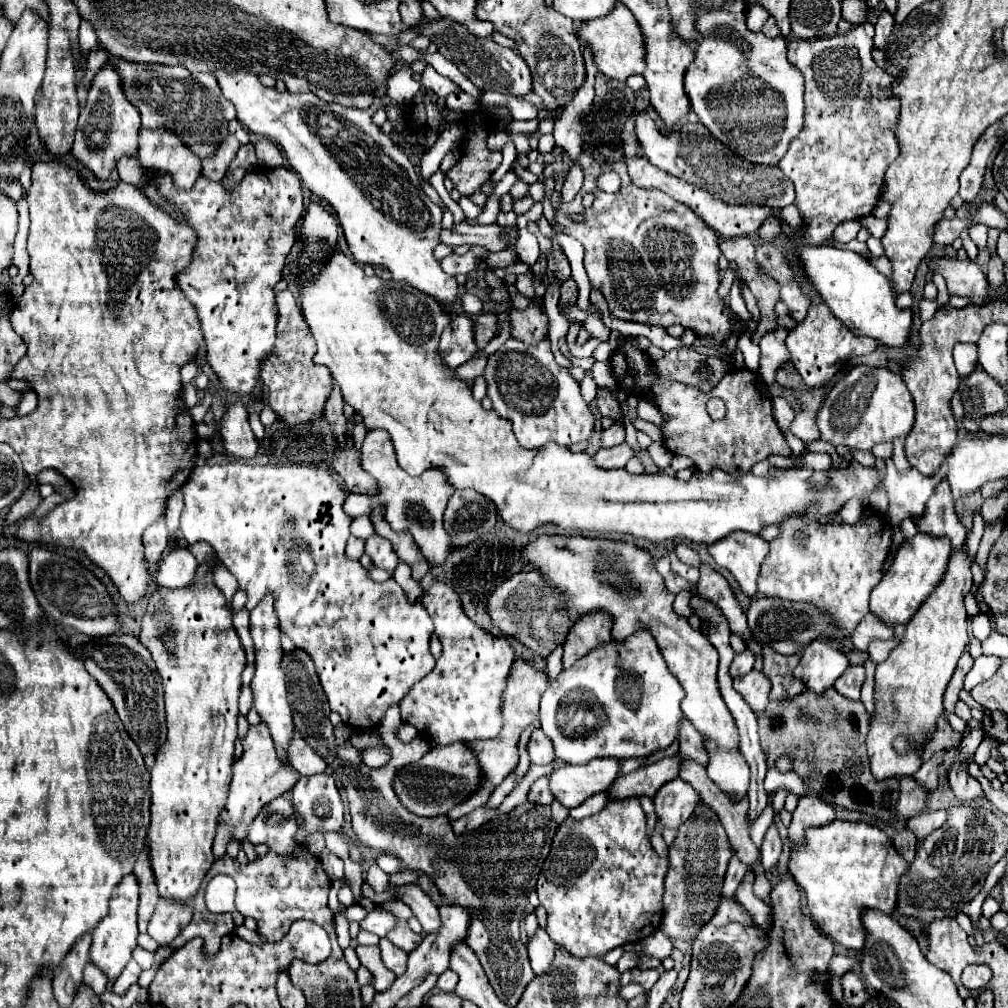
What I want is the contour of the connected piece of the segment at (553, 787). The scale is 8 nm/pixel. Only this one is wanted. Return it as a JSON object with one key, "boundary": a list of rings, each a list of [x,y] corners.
{"boundary":[[[597,758],[585,766],[561,764],[549,776],[549,790],[565,808],[575,808],[585,798],[605,792],[617,778],[617,768],[617,758]]]}

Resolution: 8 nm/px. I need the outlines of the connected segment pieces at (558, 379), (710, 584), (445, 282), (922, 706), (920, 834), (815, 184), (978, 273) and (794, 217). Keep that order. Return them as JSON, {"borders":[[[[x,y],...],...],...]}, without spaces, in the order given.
{"borders":[[[[509,338],[503,346],[503,354],[495,352],[487,358],[483,378],[495,412],[511,420],[517,440],[527,450],[539,450],[547,442],[569,446],[585,442],[591,436],[595,420],[581,396],[579,382],[567,368],[555,362],[549,338],[543,338],[537,346]]],[[[707,564],[701,566],[699,594],[705,596],[707,600],[713,600],[719,606],[719,610],[725,614],[725,618],[727,618],[729,628],[731,628],[733,634],[751,636],[749,626],[747,626],[747,620],[745,620],[745,612],[737,604],[731,586],[727,584],[727,580],[719,572],[715,572]]],[[[215,68],[213,74],[223,96],[237,108],[237,120],[255,136],[269,138],[279,144],[301,184],[319,200],[327,202],[327,206],[337,214],[347,246],[359,264],[387,266],[393,280],[407,280],[417,290],[437,298],[445,308],[451,308],[453,300],[457,298],[457,280],[445,274],[439,260],[433,256],[433,250],[439,244],[443,210],[423,192],[421,180],[407,154],[373,124],[371,116],[375,110],[345,108],[341,104],[325,102],[313,96],[313,92],[279,92],[277,88],[263,86],[259,76],[245,70]]],[[[963,544],[959,550],[953,550],[953,556],[949,556],[949,564],[947,564],[947,572],[943,574],[941,582],[937,584],[937,588],[933,588],[933,592],[923,600],[921,608],[917,610],[917,614],[913,614],[913,618],[907,622],[905,626],[905,634],[901,638],[901,642],[897,644],[897,648],[891,650],[891,654],[887,656],[887,660],[883,660],[881,664],[877,664],[875,670],[875,700],[877,700],[877,714],[875,720],[871,722],[871,730],[867,734],[867,752],[869,752],[869,760],[871,760],[871,772],[875,778],[889,778],[889,776],[911,776],[921,764],[921,756],[911,748],[909,754],[901,756],[891,748],[891,740],[897,734],[907,736],[911,742],[923,742],[929,732],[935,728],[935,722],[939,716],[943,716],[943,692],[953,676],[953,670],[963,654],[963,650],[969,644],[969,636],[967,636],[967,612],[963,606],[965,596],[969,594],[973,586],[973,578],[971,578],[971,554],[967,552],[967,546]]],[[[937,810],[937,812],[929,812],[929,814],[919,814],[907,820],[907,826],[917,834],[917,840],[925,838],[927,834],[931,834],[933,830],[941,828],[943,822],[947,820],[947,810]]],[[[863,22],[851,32],[831,38],[787,42],[787,60],[805,76],[805,124],[777,166],[795,184],[797,206],[811,206],[811,222],[827,222],[827,232],[833,232],[841,222],[865,218],[873,212],[879,202],[883,174],[897,158],[897,140],[891,128],[897,124],[899,102],[889,98],[893,76],[873,62],[871,50],[871,22]]],[[[941,258],[937,260],[935,272],[943,274],[947,280],[947,288],[953,294],[959,294],[973,304],[989,302],[989,282],[985,280],[983,270],[971,260],[957,260],[957,258]]],[[[785,206],[783,210],[781,210],[781,218],[789,224],[789,226],[793,226],[793,228],[797,228],[797,226],[801,226],[801,216],[799,216],[799,210],[797,210],[797,206]]]]}

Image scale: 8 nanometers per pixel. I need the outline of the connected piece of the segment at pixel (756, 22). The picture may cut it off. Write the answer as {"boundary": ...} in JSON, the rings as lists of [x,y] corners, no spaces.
{"boundary":[[[755,4],[755,6],[751,6],[749,10],[747,10],[747,18],[745,18],[745,22],[747,22],[747,28],[751,30],[751,32],[761,32],[761,28],[765,26],[765,20],[769,18],[769,12],[765,12],[765,8],[761,8],[759,4]]]}

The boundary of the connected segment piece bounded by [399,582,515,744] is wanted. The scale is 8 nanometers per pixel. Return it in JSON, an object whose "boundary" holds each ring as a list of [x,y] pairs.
{"boundary":[[[435,582],[423,592],[421,604],[435,624],[435,634],[443,644],[443,656],[399,704],[403,722],[412,724],[421,734],[435,736],[435,744],[453,744],[459,740],[495,738],[501,730],[499,700],[505,678],[513,664],[513,648],[507,638],[495,638],[475,626],[461,608],[459,594],[445,582]]]}

